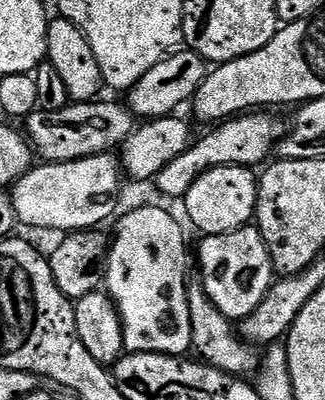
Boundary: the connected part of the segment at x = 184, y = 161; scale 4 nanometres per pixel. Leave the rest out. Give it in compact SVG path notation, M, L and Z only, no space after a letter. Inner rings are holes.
M245 113L237 115L219 125L213 126L205 139L197 138L192 147L182 157L174 157L162 173L158 173L154 186L168 199L183 200L184 194L194 185L194 181L202 173L215 167L247 167L255 168L255 163L263 164L273 154L274 148L282 134L282 126L268 113ZM265 158L265 159L264 159ZM264 159L264 160L263 160Z

